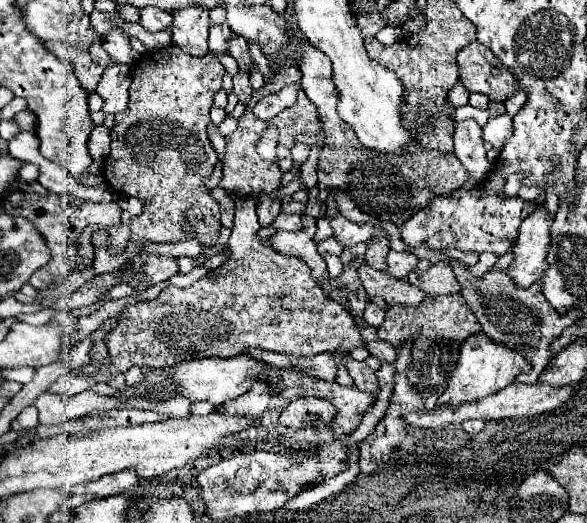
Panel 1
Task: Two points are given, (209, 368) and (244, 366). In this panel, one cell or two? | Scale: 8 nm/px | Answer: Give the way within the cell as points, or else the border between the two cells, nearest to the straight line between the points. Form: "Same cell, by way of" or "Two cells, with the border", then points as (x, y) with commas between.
Same cell, by way of (232, 375)

